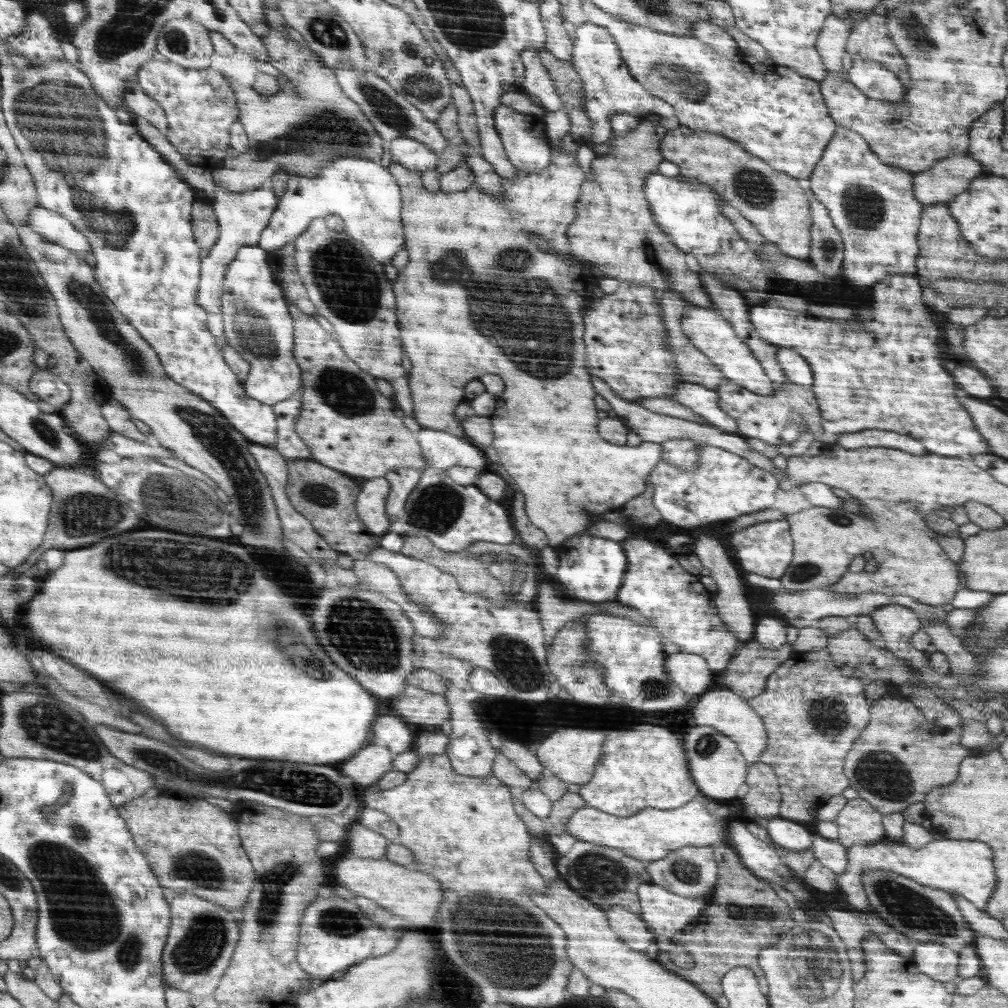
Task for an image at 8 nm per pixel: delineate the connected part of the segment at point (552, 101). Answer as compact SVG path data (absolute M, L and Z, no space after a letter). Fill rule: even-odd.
M529 46L522 54L523 65L526 67L526 84L523 89L527 94L537 96L545 110L556 112L563 108L562 98L555 89L554 79L539 58L537 46Z

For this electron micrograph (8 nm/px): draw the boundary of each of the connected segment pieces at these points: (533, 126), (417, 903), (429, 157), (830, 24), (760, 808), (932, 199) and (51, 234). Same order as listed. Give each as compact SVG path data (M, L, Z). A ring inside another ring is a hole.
M502 104L495 110L494 121L507 157L514 166L527 173L537 173L547 168L551 162L552 145L547 138L546 123L543 122L542 115L524 114Z
M345 853L344 858L332 866L332 878L338 882L338 886L354 892L356 899L360 896L368 898L398 918L410 918L422 926L438 922L436 914L442 902L442 888L432 876L414 872L410 868L406 870L405 866L388 859L364 859Z
M398 138L390 143L391 162L401 164L408 170L415 170L416 173L435 170L437 155L425 144L410 138Z
M831 13L819 34L816 46L832 74L840 74L846 77L842 58L846 55L845 48L850 31L851 28L844 19Z
M757 762L749 768L747 782L752 792L742 798L742 808L745 816L765 829L765 821L779 816L783 796L771 764Z
M968 155L943 158L931 169L915 173L915 197L924 205L951 203L970 188L971 182L984 170L979 159Z
M37 206L31 225L52 242L76 251L83 258L94 252L88 235L63 214Z

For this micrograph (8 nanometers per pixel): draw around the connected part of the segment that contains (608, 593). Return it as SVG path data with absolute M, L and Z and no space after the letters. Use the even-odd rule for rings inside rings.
M585 530L580 534L571 536L563 542L564 550L568 550L567 558L560 559L558 572L555 578L560 582L563 590L566 590L571 600L586 600L586 602L599 603L616 598L620 586L623 586L622 576L627 572L627 553L622 550L620 541L608 540L608 538L588 535Z

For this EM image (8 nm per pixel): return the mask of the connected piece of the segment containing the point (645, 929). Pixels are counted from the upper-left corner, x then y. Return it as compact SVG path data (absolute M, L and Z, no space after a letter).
M616 906L616 908L607 908L606 917L609 923L612 922L611 929L621 939L626 942L630 942L630 940L641 942L642 946L638 946L634 950L646 951L648 948L646 944L654 942L654 931L643 921L640 915Z

